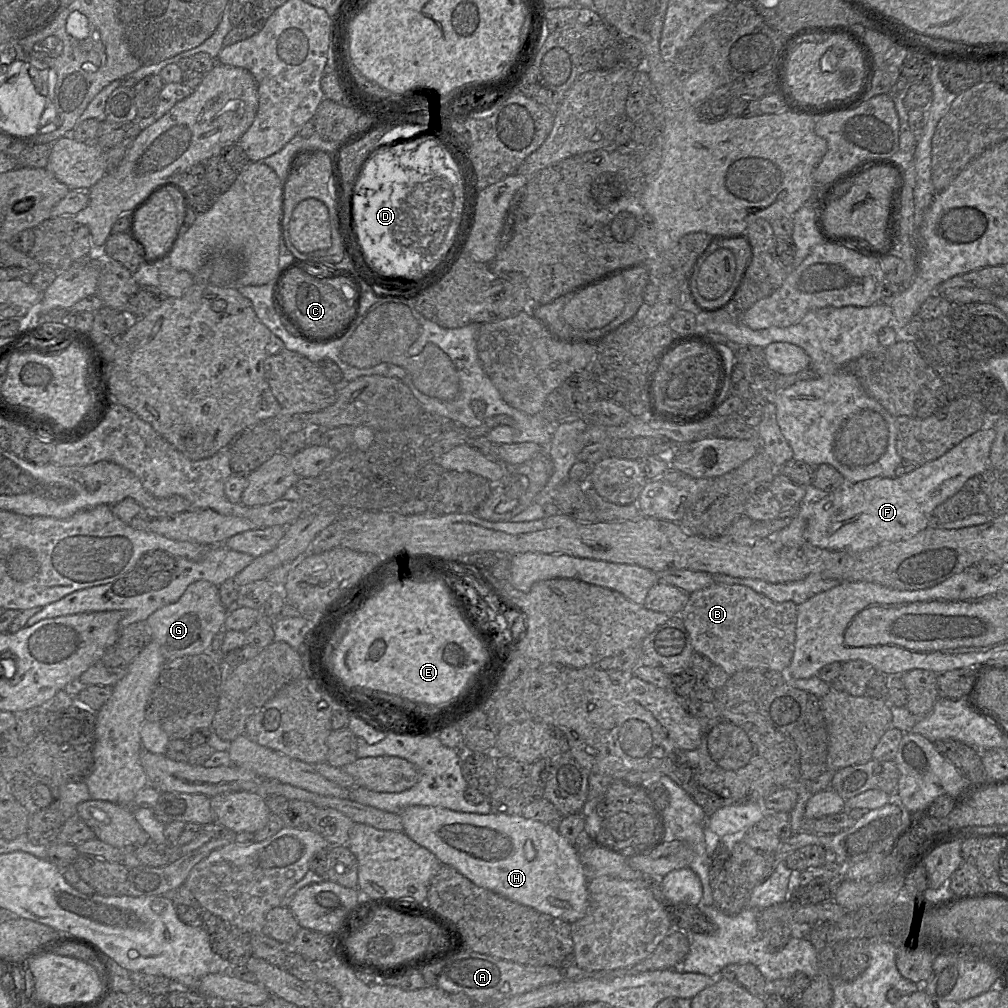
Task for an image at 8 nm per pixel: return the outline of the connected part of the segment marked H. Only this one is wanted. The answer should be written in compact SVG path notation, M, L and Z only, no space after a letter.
M409 806L400 816L408 837L475 885L570 924L586 915L589 880L578 849L557 828L522 815L475 814L431 806Z

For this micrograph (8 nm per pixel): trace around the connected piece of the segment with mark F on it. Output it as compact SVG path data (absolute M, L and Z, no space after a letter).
M980 429L963 439L941 457L919 465L915 470L899 477L874 477L825 493L811 485L807 499L799 505L799 512L791 523L774 535L774 539L788 548L829 549L859 552L883 543L909 539L931 525L934 509L962 490L965 482L989 468L991 446L995 440L995 429Z

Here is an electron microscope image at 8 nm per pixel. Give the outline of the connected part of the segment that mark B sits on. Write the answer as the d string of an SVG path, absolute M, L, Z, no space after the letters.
M714 583L689 594L687 604L679 616L689 632L694 652L707 656L728 675L748 669L770 669L786 673L795 648L797 606L791 601L774 602L744 585Z

